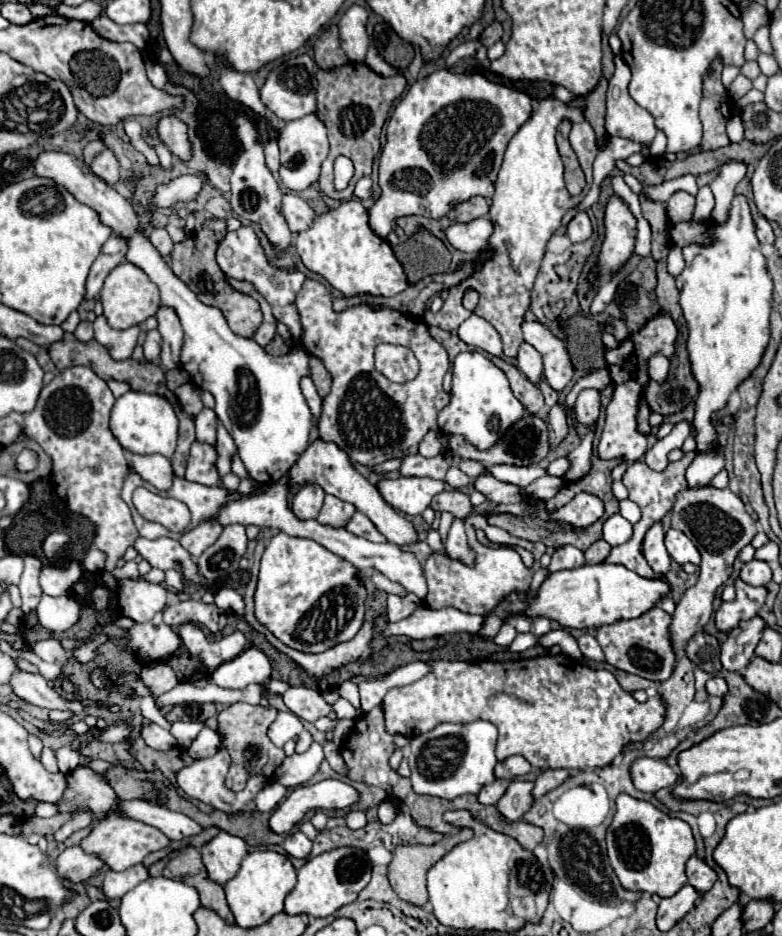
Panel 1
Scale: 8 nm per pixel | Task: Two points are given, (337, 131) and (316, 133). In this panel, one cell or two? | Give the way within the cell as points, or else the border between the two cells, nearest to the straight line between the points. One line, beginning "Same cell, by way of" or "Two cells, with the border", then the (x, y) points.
Two cells, with the border (315, 114), (326, 126), (327, 138), (329, 139), (329, 155), (322, 163), (321, 173), (316, 185)

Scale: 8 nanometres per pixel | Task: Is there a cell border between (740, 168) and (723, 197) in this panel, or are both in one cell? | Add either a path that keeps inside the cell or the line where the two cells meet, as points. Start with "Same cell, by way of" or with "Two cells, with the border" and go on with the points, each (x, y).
Same cell, by way of (731, 183)

